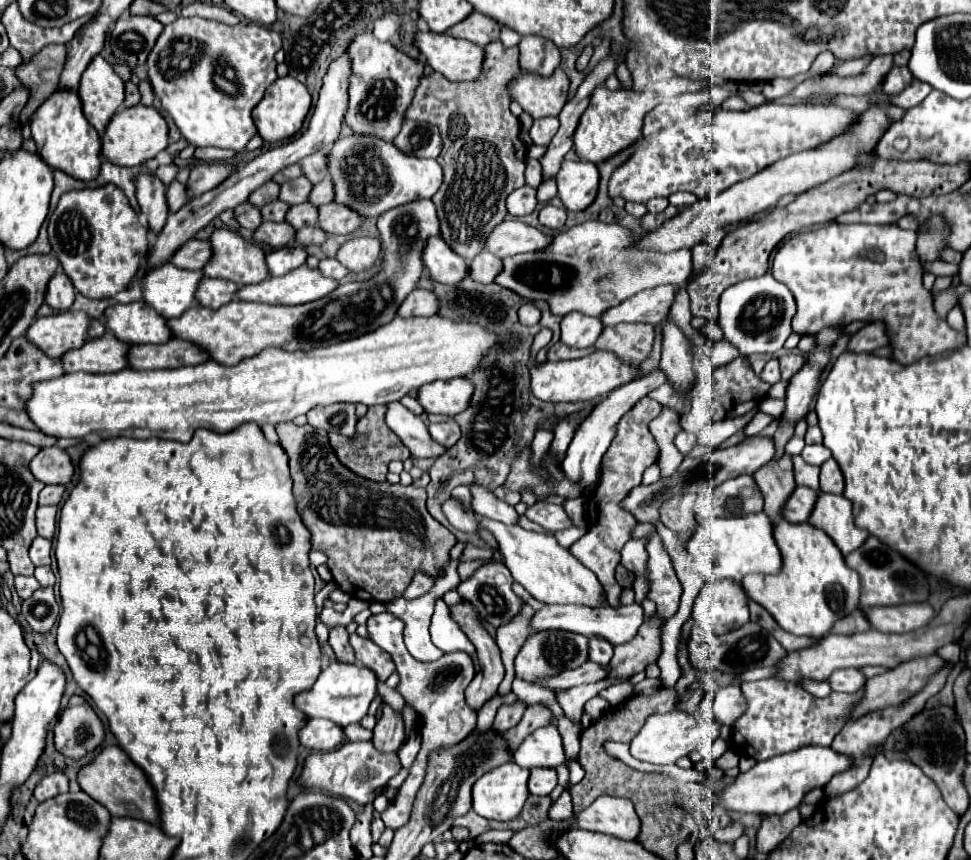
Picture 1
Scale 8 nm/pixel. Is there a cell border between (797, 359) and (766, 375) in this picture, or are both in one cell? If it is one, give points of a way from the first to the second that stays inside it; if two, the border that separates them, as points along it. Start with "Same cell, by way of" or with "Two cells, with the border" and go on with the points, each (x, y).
Two cells, with the border (778, 355), (779, 367), (781, 372), (781, 381)

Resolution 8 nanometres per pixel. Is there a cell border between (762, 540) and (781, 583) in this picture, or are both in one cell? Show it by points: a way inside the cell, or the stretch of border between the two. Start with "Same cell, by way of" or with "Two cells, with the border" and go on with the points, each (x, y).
Two cells, with the border (743, 585), (745, 577), (749, 577), (750, 574), (776, 575), (781, 573), (782, 555), (773, 535), (774, 528)

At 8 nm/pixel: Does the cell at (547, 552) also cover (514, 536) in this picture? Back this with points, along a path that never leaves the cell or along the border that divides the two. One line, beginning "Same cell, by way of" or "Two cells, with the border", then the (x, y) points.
Same cell, by way of (532, 544)

